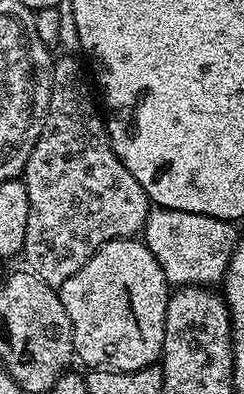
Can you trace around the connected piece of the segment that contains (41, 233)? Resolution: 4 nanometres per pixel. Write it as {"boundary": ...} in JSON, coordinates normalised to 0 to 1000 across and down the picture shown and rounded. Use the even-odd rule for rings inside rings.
{"boundary":[[[291,135],[230,147],[209,175],[205,261],[176,302],[152,368],[123,391],[94,442],[119,500],[111,594],[86,645],[107,685],[205,728],[238,731],[393,640],[414,622],[471,607],[533,607],[582,589],[602,543],[627,533],[594,480],[529,439],[443,348],[434,310],[385,261],[340,170]]]}

